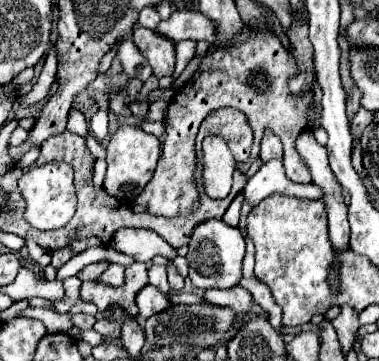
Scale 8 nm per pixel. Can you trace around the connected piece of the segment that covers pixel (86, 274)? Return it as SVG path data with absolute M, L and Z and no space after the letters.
M108 261L92 263L92 265L84 267L84 269L78 273L78 277L80 277L80 281L94 281L94 279L98 279L98 277L108 269L108 265L110 265Z

